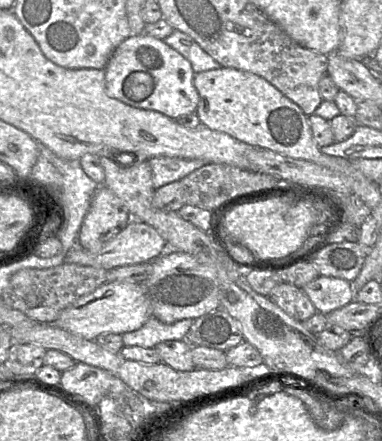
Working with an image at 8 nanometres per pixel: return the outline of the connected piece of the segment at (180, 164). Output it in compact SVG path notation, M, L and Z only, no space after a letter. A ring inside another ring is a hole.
M157 156L148 160L152 171L154 189L168 183L179 181L194 170L208 164L201 159Z

